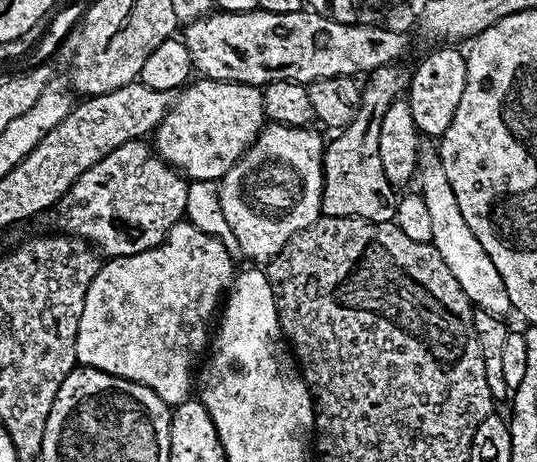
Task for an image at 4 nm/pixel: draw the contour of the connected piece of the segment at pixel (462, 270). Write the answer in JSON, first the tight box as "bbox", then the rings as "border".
{"bbox":[418,151,512,318],"border":[[[421,151],[418,155],[418,163],[418,183],[420,182],[418,192],[424,198],[428,215],[431,217],[431,244],[439,251],[440,258],[447,263],[448,270],[452,271],[452,276],[460,283],[465,296],[469,298],[475,309],[499,318],[507,317],[512,306],[504,287],[504,280],[500,278],[499,271],[485,253],[484,246],[477,241],[475,234],[468,227],[468,222],[461,214],[460,206],[456,203],[456,194],[448,183],[448,176],[444,173],[442,160],[437,151]]]}

